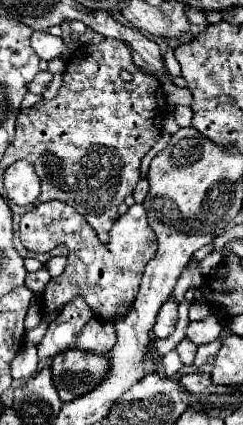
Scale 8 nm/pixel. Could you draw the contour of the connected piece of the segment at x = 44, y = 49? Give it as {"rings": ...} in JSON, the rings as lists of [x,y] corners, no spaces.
{"rings":[[[33,31],[33,35],[31,35],[31,47],[45,61],[61,57],[63,51],[65,51],[63,49],[63,41],[59,37],[49,35],[47,31]]]}

